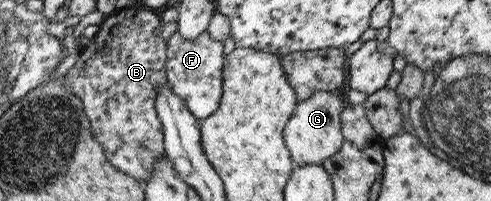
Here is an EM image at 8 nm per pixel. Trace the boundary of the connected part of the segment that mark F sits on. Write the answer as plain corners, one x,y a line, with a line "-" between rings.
175,31
165,42
164,69
172,93
196,119
208,117
217,109
223,89
222,42
210,39
208,31
202,31
194,39
182,39

